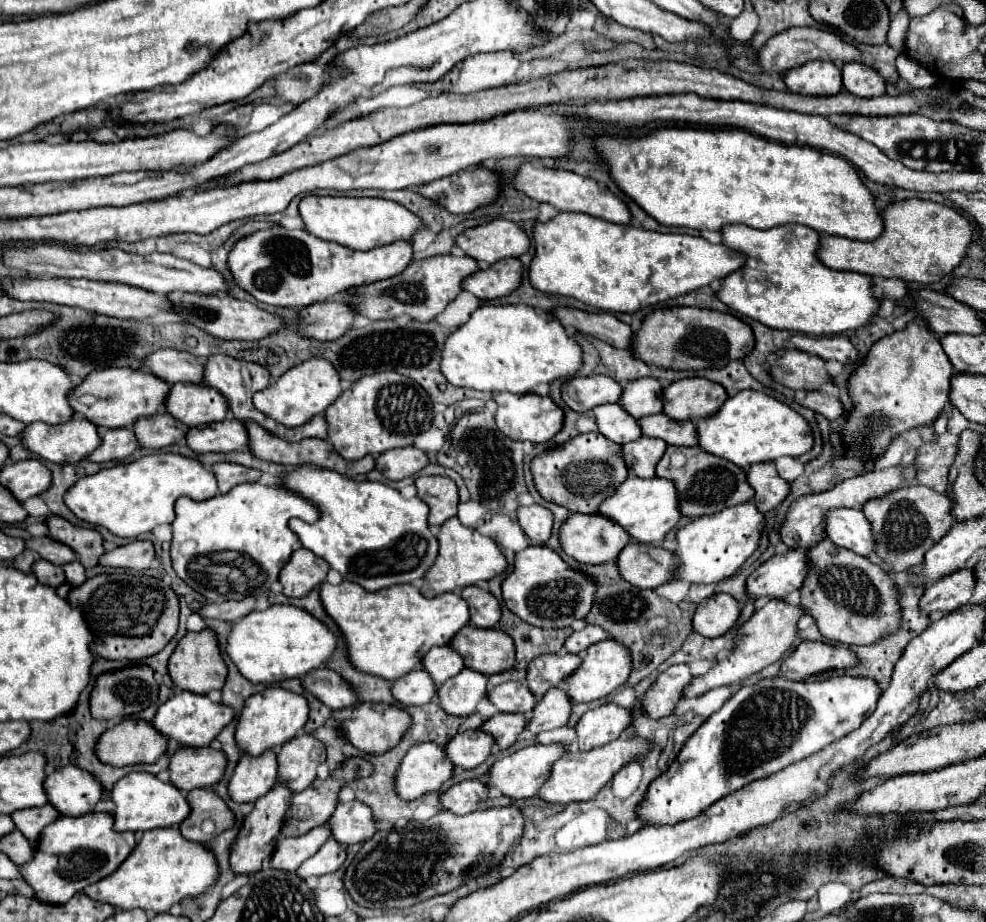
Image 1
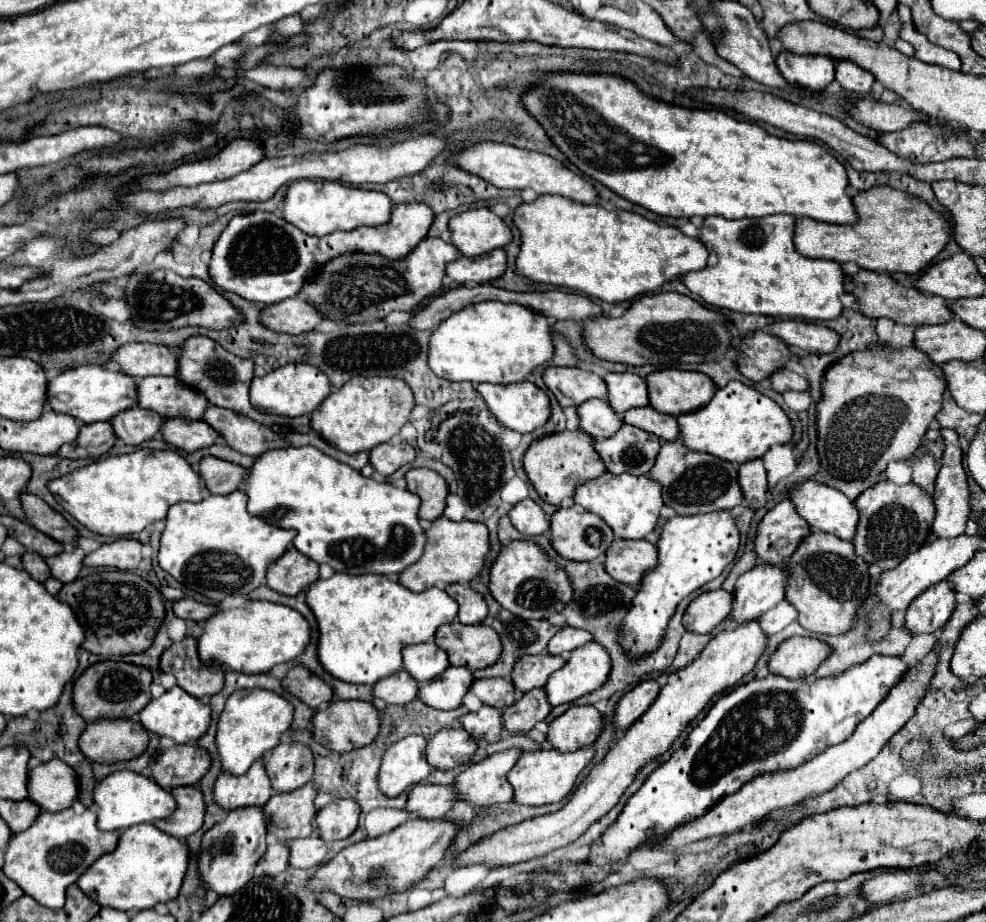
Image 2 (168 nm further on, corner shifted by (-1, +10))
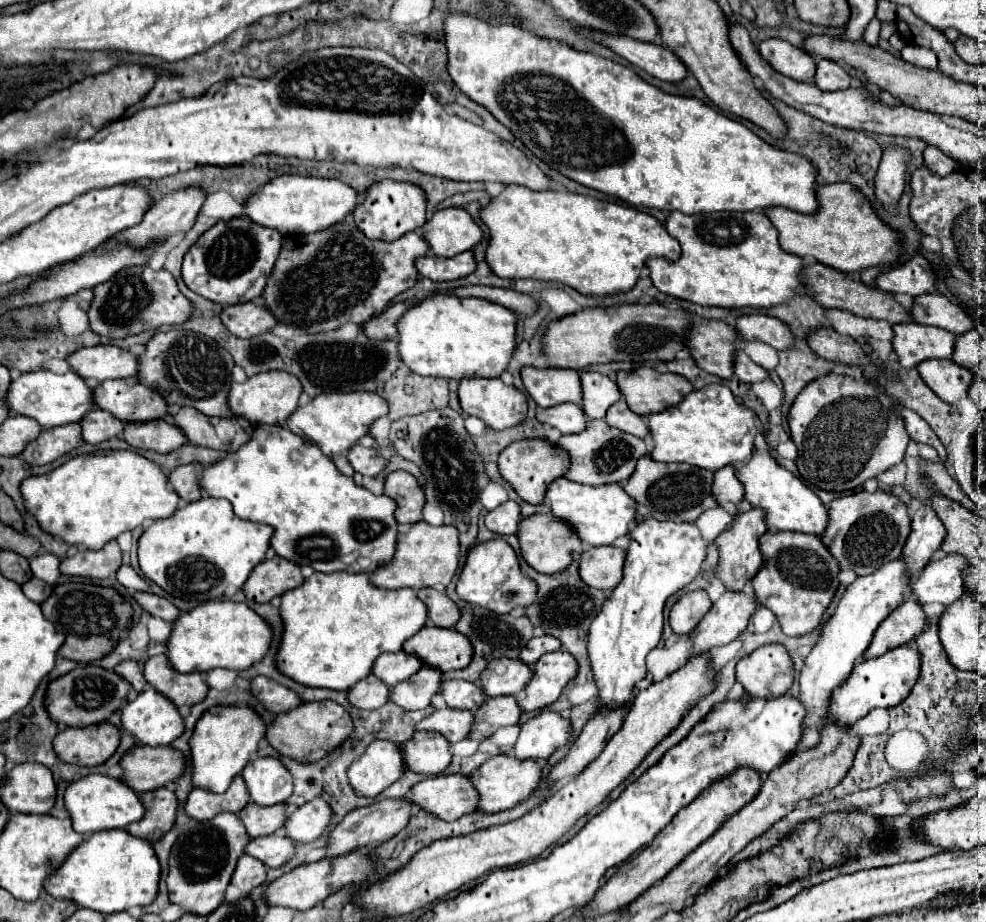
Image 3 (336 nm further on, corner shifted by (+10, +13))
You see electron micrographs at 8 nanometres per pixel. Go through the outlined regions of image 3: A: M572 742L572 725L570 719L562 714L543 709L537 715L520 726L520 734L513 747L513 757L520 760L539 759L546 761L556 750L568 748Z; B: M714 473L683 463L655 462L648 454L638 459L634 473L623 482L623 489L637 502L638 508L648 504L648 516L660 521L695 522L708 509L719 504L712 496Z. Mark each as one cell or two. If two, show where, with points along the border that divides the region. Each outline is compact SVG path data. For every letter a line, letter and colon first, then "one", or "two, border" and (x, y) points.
A: one
B: one

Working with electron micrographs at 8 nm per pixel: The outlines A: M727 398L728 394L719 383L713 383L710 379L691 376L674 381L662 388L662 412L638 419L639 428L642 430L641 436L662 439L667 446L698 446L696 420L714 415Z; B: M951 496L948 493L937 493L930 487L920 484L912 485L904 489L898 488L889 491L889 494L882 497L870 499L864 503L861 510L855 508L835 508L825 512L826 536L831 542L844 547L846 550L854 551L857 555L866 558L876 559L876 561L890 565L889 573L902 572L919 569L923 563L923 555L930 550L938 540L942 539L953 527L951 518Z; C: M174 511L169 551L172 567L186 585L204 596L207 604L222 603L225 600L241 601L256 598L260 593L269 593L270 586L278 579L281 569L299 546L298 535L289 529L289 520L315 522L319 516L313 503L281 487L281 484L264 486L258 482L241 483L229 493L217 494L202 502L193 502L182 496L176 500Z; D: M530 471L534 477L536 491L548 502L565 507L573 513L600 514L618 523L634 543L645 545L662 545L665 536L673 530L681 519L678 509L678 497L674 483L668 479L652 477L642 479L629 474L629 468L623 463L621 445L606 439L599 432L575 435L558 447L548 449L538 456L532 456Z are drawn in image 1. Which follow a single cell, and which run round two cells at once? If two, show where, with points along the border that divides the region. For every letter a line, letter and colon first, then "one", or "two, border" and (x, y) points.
A: two, border (661, 413), (678, 421), (692, 420), (694, 422)
B: two, border (862, 509), (862, 513), (870, 526), (875, 558)
C: one
D: two, border (629, 474), (613, 493), (597, 506), (597, 513)

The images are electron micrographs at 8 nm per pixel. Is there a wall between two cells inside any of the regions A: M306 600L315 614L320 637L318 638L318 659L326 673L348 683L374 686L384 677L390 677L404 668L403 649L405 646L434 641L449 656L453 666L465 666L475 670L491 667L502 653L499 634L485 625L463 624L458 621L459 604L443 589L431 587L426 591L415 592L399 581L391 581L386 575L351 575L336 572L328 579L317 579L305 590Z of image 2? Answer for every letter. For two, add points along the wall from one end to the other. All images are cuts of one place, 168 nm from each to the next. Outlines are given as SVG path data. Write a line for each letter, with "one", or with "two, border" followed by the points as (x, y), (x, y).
A: two, border (456, 620), (440, 626), (434, 632), (434, 640)

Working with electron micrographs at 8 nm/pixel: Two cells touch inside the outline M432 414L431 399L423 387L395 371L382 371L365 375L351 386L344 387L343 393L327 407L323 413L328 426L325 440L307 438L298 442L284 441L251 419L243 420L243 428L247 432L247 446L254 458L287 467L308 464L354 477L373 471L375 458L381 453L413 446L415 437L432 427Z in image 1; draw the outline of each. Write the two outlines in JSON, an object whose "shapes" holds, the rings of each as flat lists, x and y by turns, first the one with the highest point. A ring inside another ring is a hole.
{"shapes":[[[395,371,365,375,365,377,357,379,351,386,344,387,343,393,323,413,328,426,328,436,325,441,334,446,334,450,349,462,362,459,365,455,377,458,389,449,413,446,415,437,432,427,432,414,430,397,423,387,419,387,412,379,399,375]],[[251,419,243,420,243,428,245,432,247,432,247,446,249,451,251,451,251,455,254,455,254,458,266,462,287,467,308,464,311,467,332,469,332,471,336,471,336,473,349,477,354,477,362,473,367,474,375,468,375,457,365,455,362,459,349,462,343,459,343,457,334,450,334,446,331,446,328,441,322,439,307,438,298,442,284,441,284,439,279,439,276,435,270,434,269,431,263,429,259,423,255,423,255,421]]]}

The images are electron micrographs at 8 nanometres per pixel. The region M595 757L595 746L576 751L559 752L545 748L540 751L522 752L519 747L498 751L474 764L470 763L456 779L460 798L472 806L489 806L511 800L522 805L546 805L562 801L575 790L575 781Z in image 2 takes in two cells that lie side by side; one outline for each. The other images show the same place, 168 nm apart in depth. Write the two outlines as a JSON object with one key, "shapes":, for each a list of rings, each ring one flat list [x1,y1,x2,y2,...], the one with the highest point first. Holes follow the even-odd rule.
{"shapes":[[[595,746,582,747,576,751,559,752,559,749,545,748,540,751,522,752,515,767,507,774,507,780,514,790,513,802,522,805,546,805,562,801,575,790,575,781,595,757]],[[511,747,470,763,455,782,460,798,472,806,489,806,513,800,514,790,507,774,521,755,521,748]]]}

